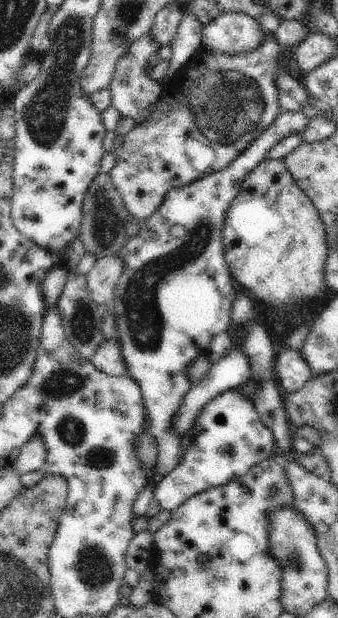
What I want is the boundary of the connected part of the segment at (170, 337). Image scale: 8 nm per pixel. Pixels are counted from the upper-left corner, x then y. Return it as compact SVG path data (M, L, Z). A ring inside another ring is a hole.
M309 111L279 115L227 168L202 176L184 187L173 187L166 194L163 204L141 224L139 234L129 238L117 254L124 260L125 268L115 289L113 314L118 328L117 339L128 366L126 372L138 382L146 406L147 429L158 444L156 465L149 473L151 483L159 483L173 472L182 457L181 437L174 431L171 421L185 394L194 386L188 379L188 367L197 356L207 354L211 341L232 324L233 298L238 297L238 292L235 291L236 284L229 272L222 243L222 228L229 205L246 176L266 158L271 147L290 134L302 134L307 128L309 116Z

